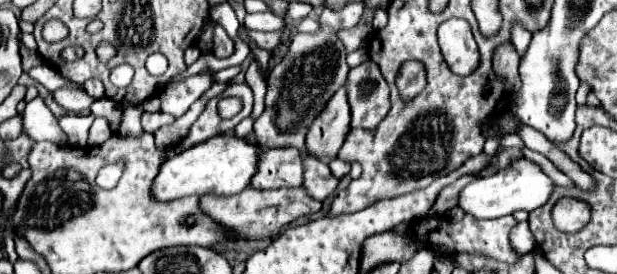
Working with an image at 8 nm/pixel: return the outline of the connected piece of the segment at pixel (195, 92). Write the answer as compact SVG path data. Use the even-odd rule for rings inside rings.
M210 73L190 75L182 81L170 83L164 91L160 91L162 111L174 117L182 117L190 109L190 105L210 89L212 83L214 83L214 77Z

